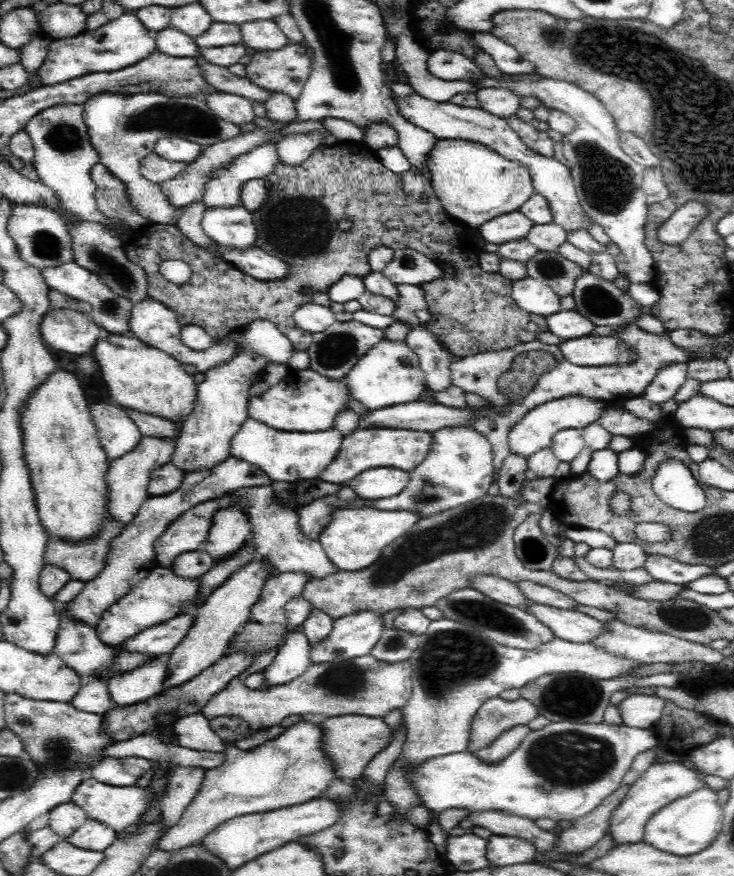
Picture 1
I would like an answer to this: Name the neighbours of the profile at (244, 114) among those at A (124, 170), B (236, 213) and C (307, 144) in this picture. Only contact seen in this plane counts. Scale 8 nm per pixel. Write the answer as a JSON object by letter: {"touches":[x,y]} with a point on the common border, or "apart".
{"A":{"touches":[221,118]},"B":"apart","C":"apart"}

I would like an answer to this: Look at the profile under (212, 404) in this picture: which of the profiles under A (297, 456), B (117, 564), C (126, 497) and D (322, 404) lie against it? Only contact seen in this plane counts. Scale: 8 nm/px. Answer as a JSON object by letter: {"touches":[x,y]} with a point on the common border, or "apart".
{"A":{"touches":[233,436]},"B":{"touches":[210,468]},"C":{"touches":[171,452]},"D":{"touches":[246,410]}}

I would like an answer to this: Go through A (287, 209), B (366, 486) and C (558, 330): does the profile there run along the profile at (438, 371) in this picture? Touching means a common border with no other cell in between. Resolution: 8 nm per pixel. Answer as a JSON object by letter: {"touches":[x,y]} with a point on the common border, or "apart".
{"A":{"touches":[440,341]},"B":"apart","C":"apart"}

